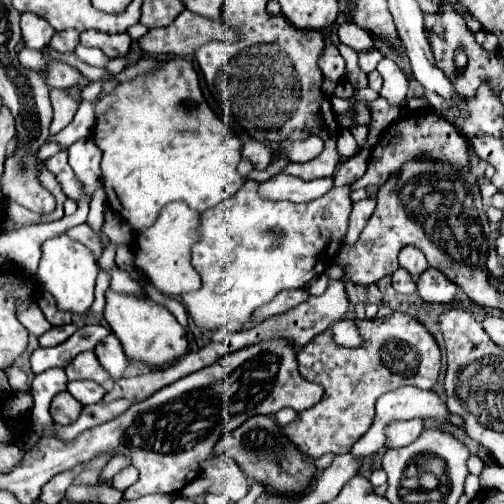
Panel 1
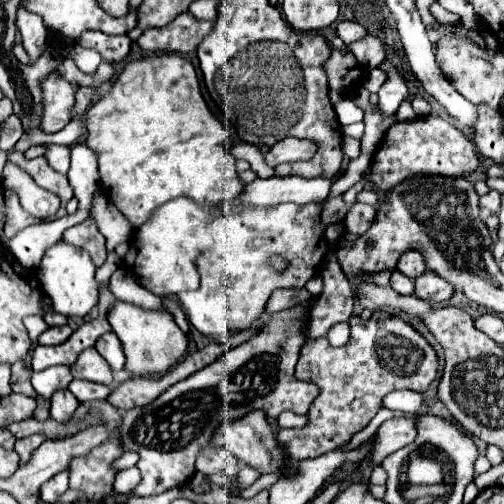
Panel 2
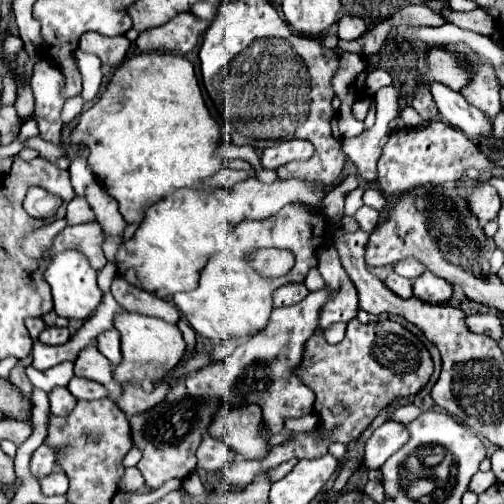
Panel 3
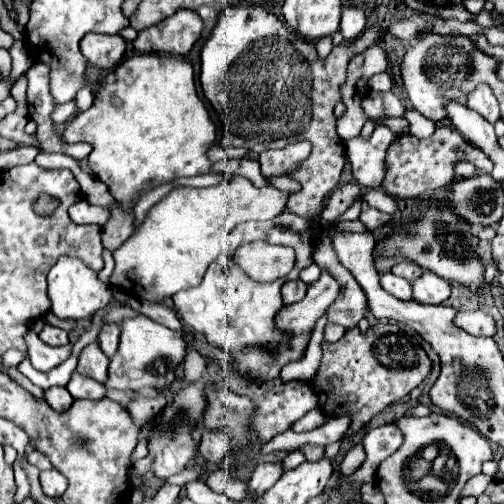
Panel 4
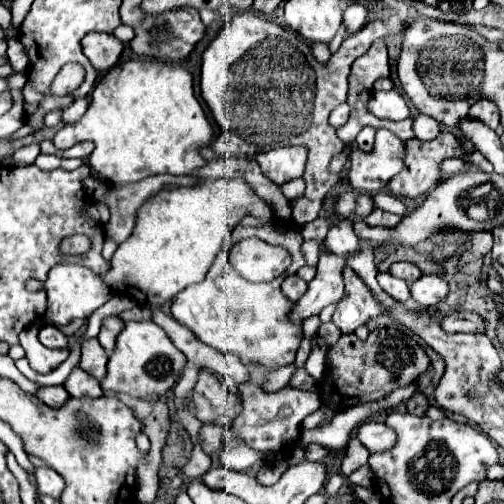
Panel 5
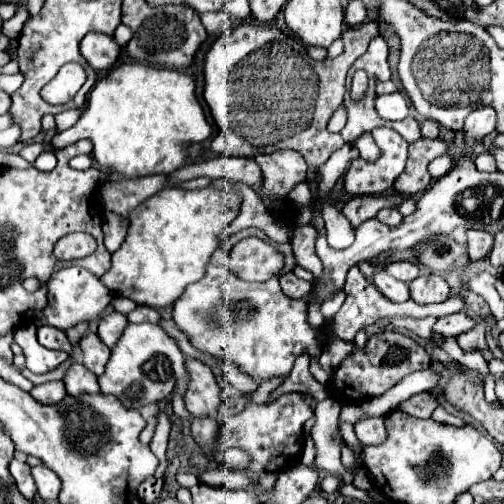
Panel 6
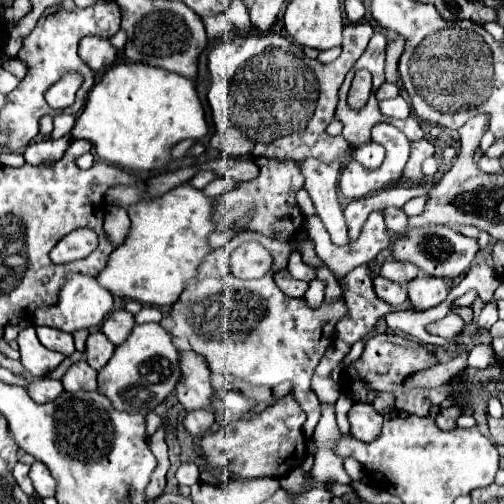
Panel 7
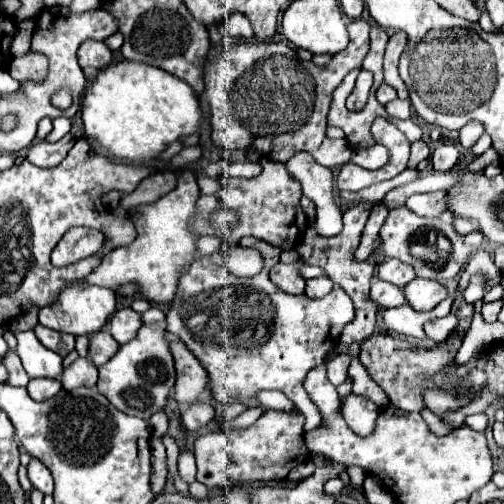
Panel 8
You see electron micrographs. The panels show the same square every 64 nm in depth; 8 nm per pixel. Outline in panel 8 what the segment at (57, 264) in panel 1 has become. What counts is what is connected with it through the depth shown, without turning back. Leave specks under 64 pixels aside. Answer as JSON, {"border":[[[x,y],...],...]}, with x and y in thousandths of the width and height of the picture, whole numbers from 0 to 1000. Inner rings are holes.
{"border":[[[155,563],[147,571],[127,575],[115,595],[103,607],[87,607],[79,611],[79,643],[95,647],[103,655],[115,659],[135,659],[147,667],[183,667],[194,655],[206,651],[206,643],[214,639],[214,631],[222,627],[230,611],[230,583],[218,571],[202,571],[202,567],[179,567],[179,563]]]}

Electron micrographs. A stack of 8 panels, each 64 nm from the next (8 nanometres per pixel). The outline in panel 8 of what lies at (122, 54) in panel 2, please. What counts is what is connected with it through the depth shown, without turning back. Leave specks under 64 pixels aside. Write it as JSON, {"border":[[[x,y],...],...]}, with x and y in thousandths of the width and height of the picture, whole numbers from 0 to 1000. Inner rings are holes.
{"border":[[[175,79],[155,99],[155,123],[163,135],[202,139],[222,123],[222,99],[206,83]]]}

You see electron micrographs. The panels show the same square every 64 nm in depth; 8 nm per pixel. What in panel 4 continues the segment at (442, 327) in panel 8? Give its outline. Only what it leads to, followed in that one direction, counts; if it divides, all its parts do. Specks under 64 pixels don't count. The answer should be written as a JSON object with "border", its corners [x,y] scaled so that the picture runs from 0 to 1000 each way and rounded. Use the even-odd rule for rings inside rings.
{"border":[[[956,615],[909,619],[901,631],[901,647],[937,667],[980,667],[980,635]]]}

